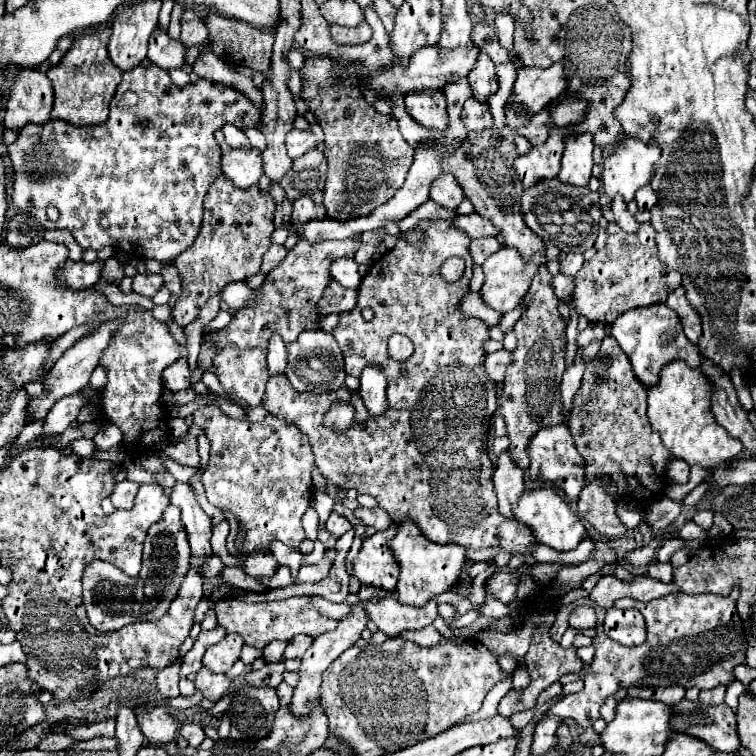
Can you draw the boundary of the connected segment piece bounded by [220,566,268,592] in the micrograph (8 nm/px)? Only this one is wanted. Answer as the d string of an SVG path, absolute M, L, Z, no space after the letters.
M228 566L228 568L224 568L222 574L220 574L220 578L222 578L224 582L228 582L228 584L240 588L240 590L250 590L250 592L268 592L268 586L266 586L266 584L258 582L254 576L244 574L242 568L238 568L238 566Z

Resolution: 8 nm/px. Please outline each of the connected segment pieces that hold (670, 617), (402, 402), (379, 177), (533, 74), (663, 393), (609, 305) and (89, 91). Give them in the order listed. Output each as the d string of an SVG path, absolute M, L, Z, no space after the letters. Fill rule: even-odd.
M676 592L652 602L638 602L632 598L616 600L614 606L636 608L646 620L646 642L636 648L622 646L604 634L602 620L606 610L596 606L598 636L592 642L596 654L594 662L584 672L584 688L578 694L564 696L564 700L554 704L548 714L556 714L560 718L574 718L582 728L590 728L594 720L600 718L598 710L604 700L618 688L680 684L684 688L696 686L704 690L718 684L728 686L730 682L734 682L732 668L744 662L746 652L746 642L738 634L734 622L740 618L736 612L736 596L738 594L734 592L728 598L714 594L688 596Z
M428 220L418 224L418 228L426 234L424 244L412 246L406 240L398 240L398 244L390 252L380 256L358 286L354 310L340 314L338 326L332 332L344 352L344 368L348 374L354 374L358 378L366 366L384 368L388 380L388 412L374 420L366 418L364 422L354 422L344 432L326 428L324 414L336 402L348 402L356 408L356 414L366 414L360 394L352 394L346 386L322 394L300 394L290 386L286 376L274 376L268 380L262 406L286 424L294 424L310 438L316 466L330 484L336 484L342 490L356 488L360 494L374 496L378 506L384 508L394 522L412 518L422 534L438 544L454 542L472 550L498 546L514 556L526 556L532 552L532 546L538 544L538 540L518 520L500 516L496 490L492 488L494 462L488 456L486 444L490 422L496 412L496 382L488 380L488 374L484 372L484 342L490 338L488 326L482 320L470 318L460 310L462 298L470 292L470 278L474 268L468 252L470 236L464 236L464 232L452 228L452 222L448 220ZM450 256L460 256L466 260L466 272L454 284L446 282L438 272L444 260ZM366 306L370 306L374 312L372 322L366 322L360 314L360 310ZM394 332L400 332L414 342L414 354L406 362L396 362L388 356L388 338ZM402 370L408 370L408 374L404 376Z
M318 56L318 58L306 58L304 68L300 70L304 84L302 84L302 100L306 102L308 110L318 118L318 124L324 130L324 154L328 158L328 172L326 172L326 186L324 186L324 202L322 206L326 208L326 214L334 220L348 220L352 216L366 216L380 204L388 202L392 194L404 184L404 178L408 174L408 168L412 164L414 148L408 148L408 142L402 138L396 118L394 116L384 116L368 104L352 84L336 84L328 72L332 72L332 60L328 56Z
M552 64L550 68L526 68L518 70L518 80L512 90L512 100L516 106L524 108L528 114L536 114L550 104L550 100L566 92L564 66Z
M682 360L666 364L660 372L658 386L648 388L648 418L652 428L660 434L662 444L690 466L698 464L702 468L716 468L728 460L734 460L742 452L740 440L728 436L710 410L712 382L702 374L702 370L692 370Z
M612 222L608 224L606 232L606 246L598 250L592 260L584 262L580 272L574 276L572 302L576 312L586 316L588 322L612 324L626 310L662 304L668 294L682 284L682 276L658 260L658 248L654 240L656 232L650 224L640 224L636 234L626 234Z
M110 28L92 30L74 38L70 50L64 54L60 64L48 68L48 78L54 86L54 108L52 118L66 120L76 126L96 126L108 118L108 104L122 80L122 72L112 64L106 44L110 38Z

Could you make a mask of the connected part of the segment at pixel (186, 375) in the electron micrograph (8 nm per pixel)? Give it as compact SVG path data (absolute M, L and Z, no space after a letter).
M180 358L176 360L176 364L170 364L164 372L164 386L172 392L180 392L180 390L186 390L190 388L192 384L192 378L190 378L190 368L188 368L188 362L186 358Z

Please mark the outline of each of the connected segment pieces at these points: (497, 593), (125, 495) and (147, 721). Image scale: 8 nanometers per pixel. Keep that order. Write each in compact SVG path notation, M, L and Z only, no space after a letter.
M498 572L498 574L494 574L492 578L488 578L486 586L488 586L488 592L490 592L496 600L500 600L500 602L504 602L504 604L510 604L510 602L516 598L518 582L520 582L520 578L518 578L516 572L514 572L514 574Z
M124 480L124 482L118 482L110 500L116 508L122 508L122 510L130 510L134 506L134 498L138 494L138 484L136 482L130 482L130 480Z
M138 706L138 724L142 728L142 734L148 736L150 744L170 744L178 736L178 720L166 712L166 708L150 708Z

